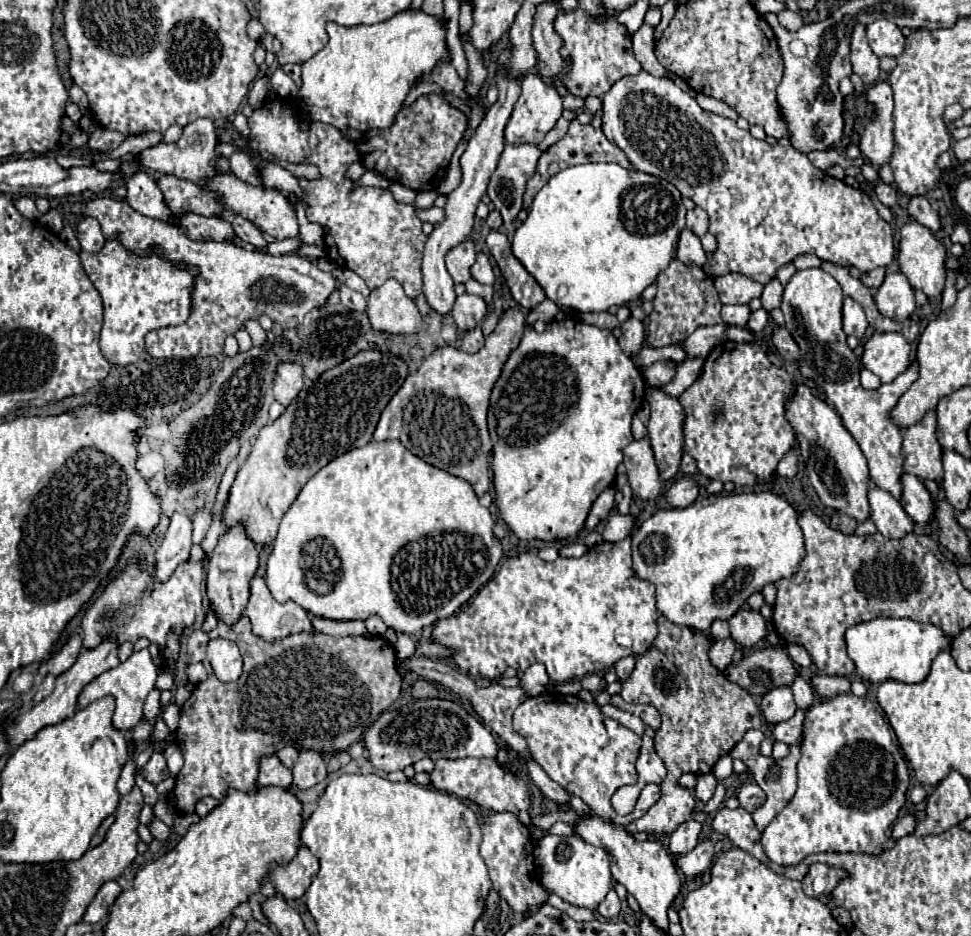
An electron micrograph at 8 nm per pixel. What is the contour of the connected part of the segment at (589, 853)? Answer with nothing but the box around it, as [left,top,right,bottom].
[537,835,613,909]

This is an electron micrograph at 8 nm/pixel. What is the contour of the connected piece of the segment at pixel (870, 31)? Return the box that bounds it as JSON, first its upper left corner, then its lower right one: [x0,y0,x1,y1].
[867,19,905,57]

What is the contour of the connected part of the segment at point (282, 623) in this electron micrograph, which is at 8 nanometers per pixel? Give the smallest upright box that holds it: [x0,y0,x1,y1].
[243,575,313,641]

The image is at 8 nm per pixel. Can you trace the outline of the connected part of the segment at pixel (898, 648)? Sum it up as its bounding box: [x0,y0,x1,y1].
[845,617,951,683]

